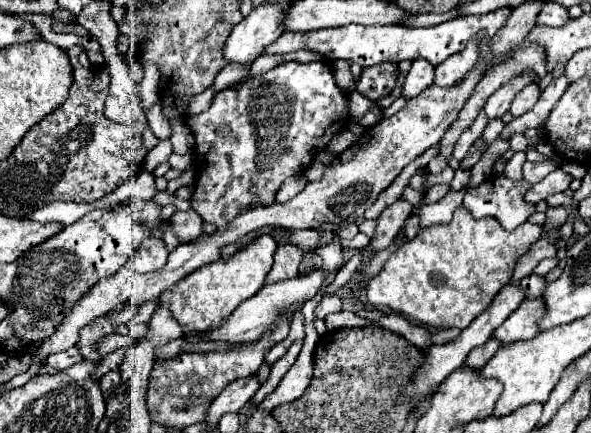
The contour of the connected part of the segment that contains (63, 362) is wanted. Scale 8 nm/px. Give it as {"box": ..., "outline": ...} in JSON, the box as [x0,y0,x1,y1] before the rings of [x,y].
{"box":[45,347,83,371],"outline":[[[71,347],[71,349],[67,349],[67,351],[61,351],[61,353],[53,353],[53,355],[49,355],[49,357],[45,359],[45,363],[47,363],[49,367],[57,369],[57,371],[63,371],[63,369],[67,369],[67,367],[79,363],[81,359],[83,359],[83,357],[81,357],[81,353],[77,351],[77,347]]]}

